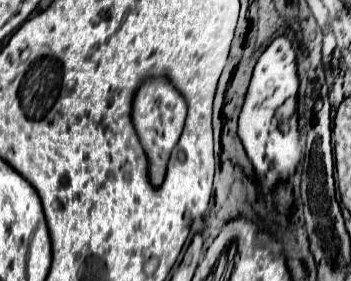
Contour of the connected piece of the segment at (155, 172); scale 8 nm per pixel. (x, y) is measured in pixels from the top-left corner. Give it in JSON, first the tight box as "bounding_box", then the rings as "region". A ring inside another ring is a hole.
{"bounding_box":[132,77,186,187],"region":[[[148,77],[136,91],[132,99],[132,125],[140,139],[140,145],[148,159],[148,175],[154,187],[160,187],[164,181],[164,171],[170,159],[174,145],[180,139],[184,121],[186,121],[186,99],[178,95],[176,87],[166,77]]]}

